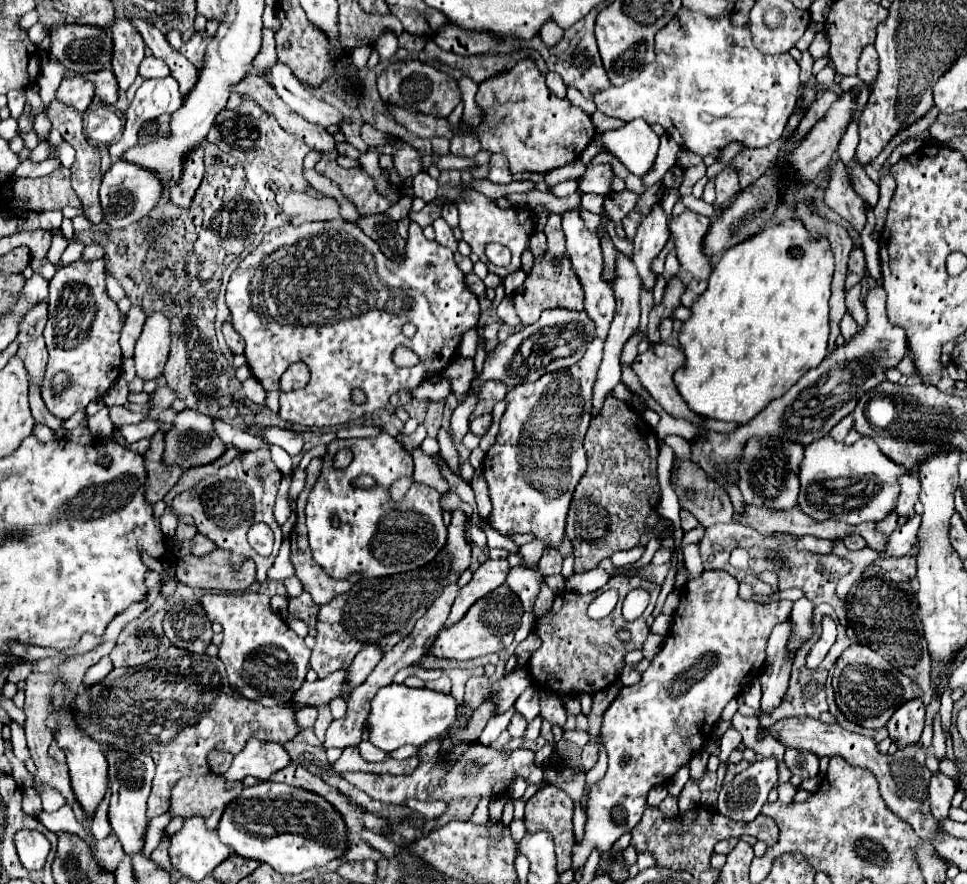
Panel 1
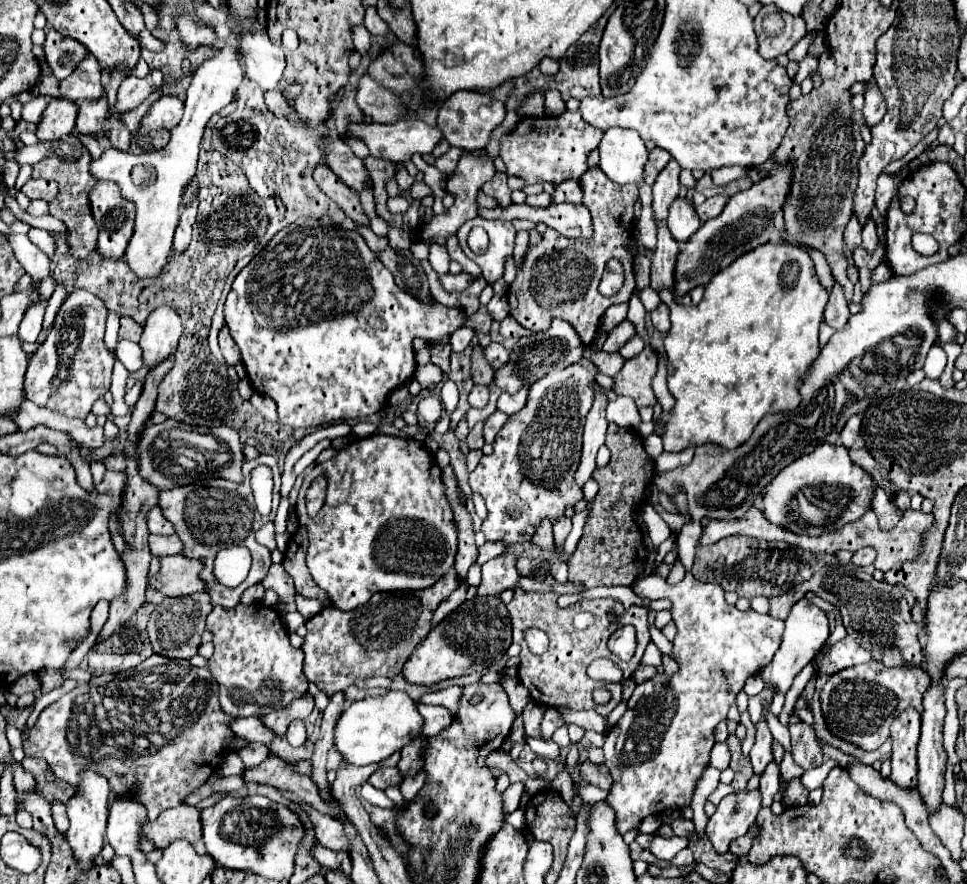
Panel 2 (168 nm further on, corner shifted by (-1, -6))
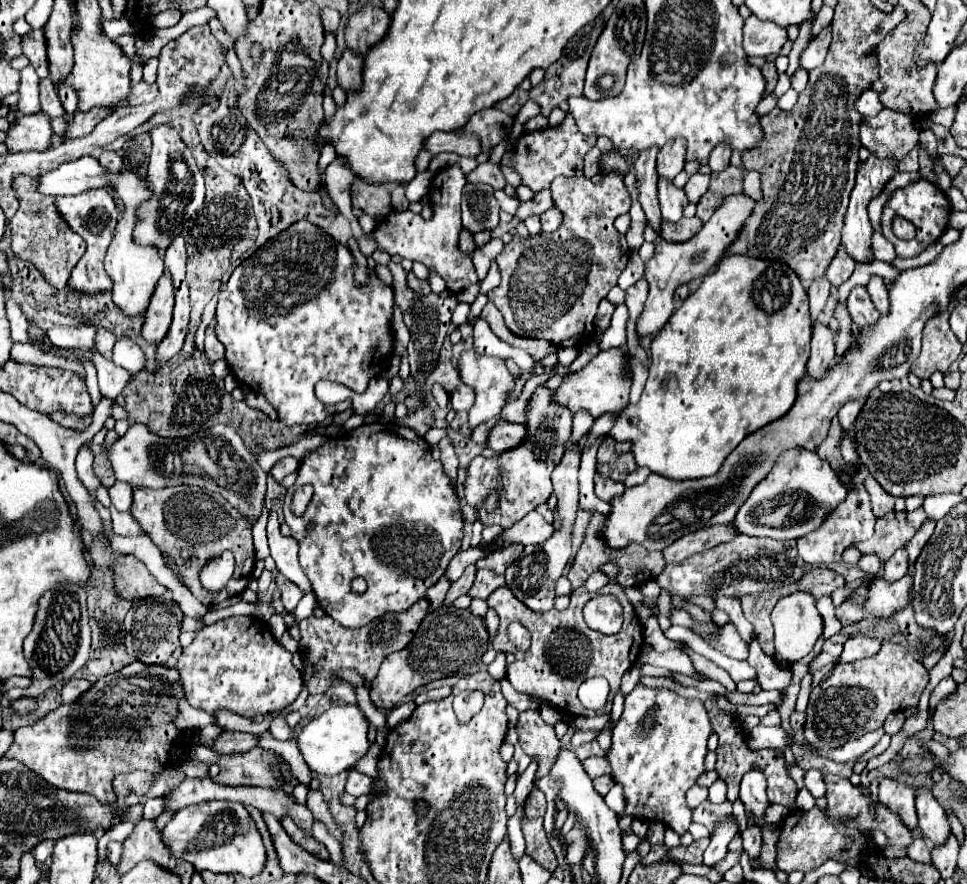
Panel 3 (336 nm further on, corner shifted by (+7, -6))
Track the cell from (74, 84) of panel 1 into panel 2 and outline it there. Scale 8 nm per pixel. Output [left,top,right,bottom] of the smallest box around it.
[36,99,78,141]

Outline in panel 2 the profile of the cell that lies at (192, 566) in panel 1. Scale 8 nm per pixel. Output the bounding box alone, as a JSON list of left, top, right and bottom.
[148,555,204,597]

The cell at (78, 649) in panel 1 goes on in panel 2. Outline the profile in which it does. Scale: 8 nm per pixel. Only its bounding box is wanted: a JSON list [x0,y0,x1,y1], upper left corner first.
[38,669,63,694]

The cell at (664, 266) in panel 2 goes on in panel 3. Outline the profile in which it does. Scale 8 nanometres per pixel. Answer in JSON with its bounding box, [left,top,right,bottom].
[634,147,662,233]

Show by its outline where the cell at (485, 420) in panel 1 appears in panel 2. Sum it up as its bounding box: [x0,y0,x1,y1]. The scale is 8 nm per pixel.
[484,411,508,443]

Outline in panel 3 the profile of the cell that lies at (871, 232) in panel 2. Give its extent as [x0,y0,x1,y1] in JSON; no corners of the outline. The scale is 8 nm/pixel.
[866,275,888,313]

